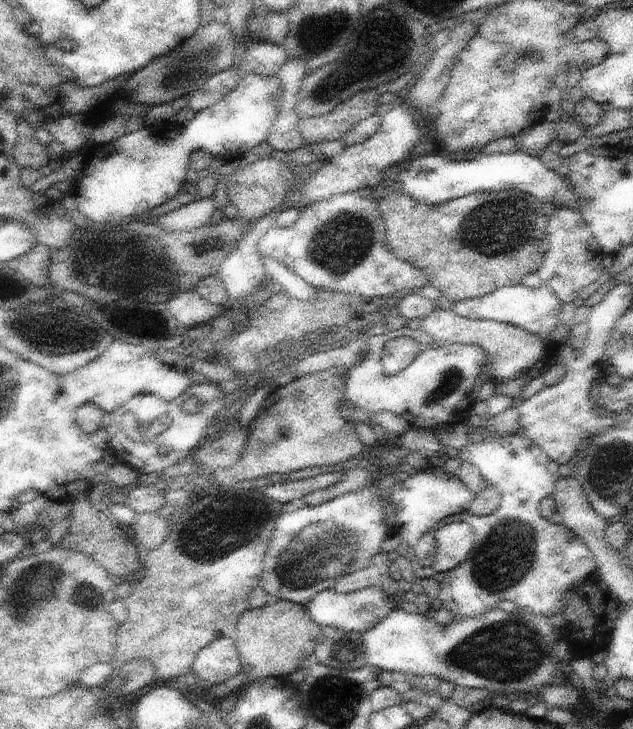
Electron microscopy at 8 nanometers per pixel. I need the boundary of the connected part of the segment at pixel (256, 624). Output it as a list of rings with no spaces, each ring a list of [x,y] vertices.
[[[275,599],[268,604],[256,608],[250,608],[240,616],[237,622],[237,635],[235,645],[242,659],[243,672],[247,674],[247,682],[258,679],[276,677],[288,677],[292,672],[305,666],[306,659],[314,654],[321,640],[324,638],[323,627],[321,627],[309,613],[309,609],[301,604],[296,604],[284,599]]]

